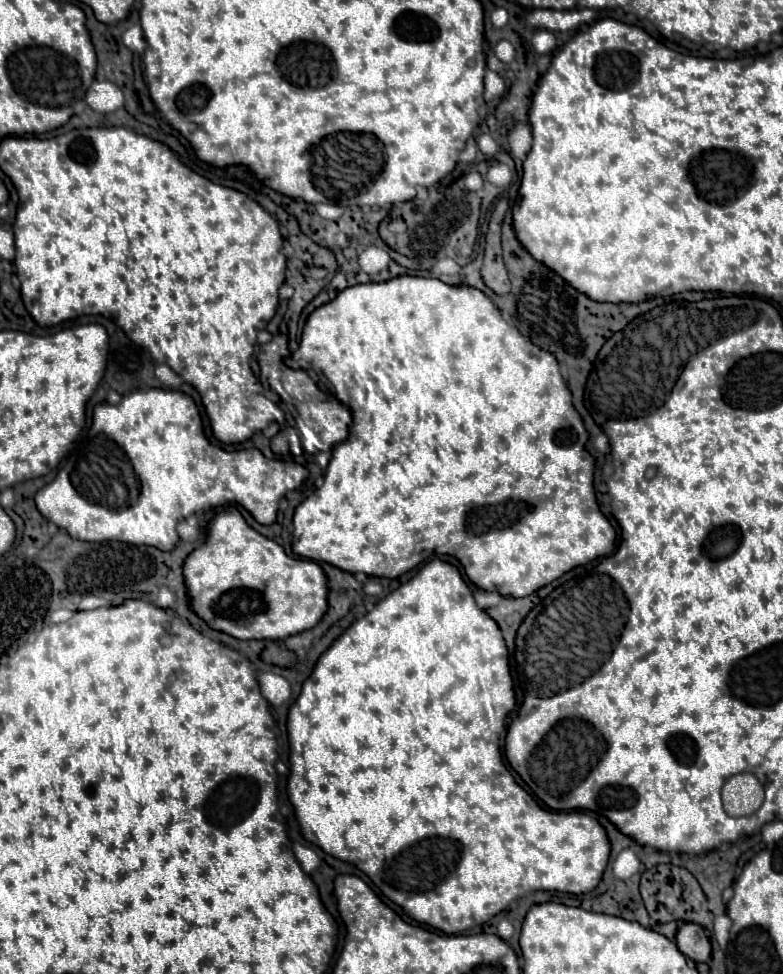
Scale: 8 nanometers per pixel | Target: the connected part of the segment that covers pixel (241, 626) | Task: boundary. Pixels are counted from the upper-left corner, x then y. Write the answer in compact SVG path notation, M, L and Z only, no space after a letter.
M236 507L222 509L208 523L206 539L184 559L182 575L192 613L204 619L208 627L236 639L286 639L300 631L312 629L328 609L326 577L320 565L308 559L288 557L278 543L248 527Z

